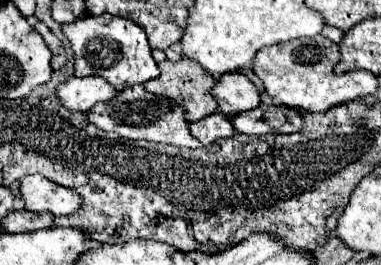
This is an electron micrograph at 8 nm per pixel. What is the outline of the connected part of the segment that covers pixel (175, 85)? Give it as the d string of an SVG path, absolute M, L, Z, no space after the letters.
M180 58L178 62L170 62L170 60L164 60L158 64L160 68L160 76L154 78L154 80L148 80L144 84L144 88L148 92L154 92L154 94L160 94L164 98L168 98L170 102L178 104L178 94L182 98L182 108L184 108L184 118L186 120L196 120L196 118L204 118L204 116L210 116L212 112L216 112L216 100L208 94L208 88L212 88L216 84L214 76L210 76L200 64L196 64L194 60L190 58Z

